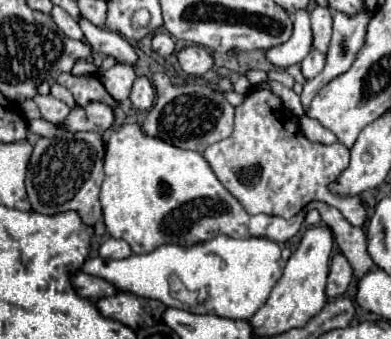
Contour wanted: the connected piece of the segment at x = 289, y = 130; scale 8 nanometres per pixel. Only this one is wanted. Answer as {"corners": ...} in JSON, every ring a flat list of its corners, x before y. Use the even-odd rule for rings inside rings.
{"corners":[[247,95,245,101,235,109,233,133,227,139,209,145,203,151,203,157,223,187,237,197,251,215,265,213,291,219,309,201,325,201,327,205,337,207,351,225,361,227,367,221,363,203,357,195,339,197,331,195,327,189,329,181,337,179,337,175,349,165,349,149,341,143,321,145,309,141,301,133,297,117,287,111,281,101,249,101],[241,107,251,117,241,117]]}

